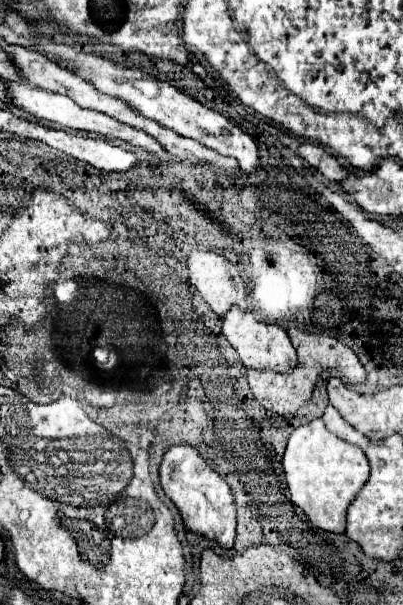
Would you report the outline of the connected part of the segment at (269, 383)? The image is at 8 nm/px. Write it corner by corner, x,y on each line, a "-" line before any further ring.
291,327
289,329
289,337
293,347
297,349
299,355
299,365
293,369
293,373
275,373
275,371
257,371
257,369
249,369
247,371
247,379
251,385
251,391
255,395
255,399
269,411
277,413
277,415
291,415
297,409
301,409
303,405
307,405
307,401
313,395
315,383
321,375
321,371
325,369
333,369
337,371
343,379
347,379
349,383
363,383
367,379
367,373
359,361
359,357
343,343
339,343
333,337
327,335
311,335
311,333
301,333
299,329

